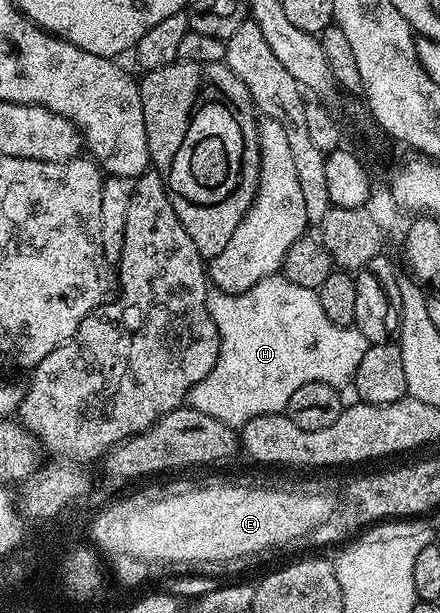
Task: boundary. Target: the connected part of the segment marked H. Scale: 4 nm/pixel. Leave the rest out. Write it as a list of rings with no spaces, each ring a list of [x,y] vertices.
[[[282,274],[267,276],[244,292],[212,291],[207,298],[207,309],[219,331],[219,357],[213,366],[213,370],[206,378],[201,382],[197,382],[197,386],[193,386],[189,404],[190,407],[201,410],[201,414],[209,414],[213,418],[217,418],[217,422],[225,422],[230,428],[236,430],[242,429],[243,425],[248,424],[253,416],[274,416],[282,413],[286,409],[289,398],[293,398],[293,393],[296,392],[298,387],[303,386],[305,382],[325,382],[334,388],[346,389],[346,384],[348,387],[354,381],[357,374],[357,366],[361,366],[361,358],[365,358],[365,350],[369,346],[365,334],[358,332],[354,326],[350,328],[337,326],[333,322],[329,322],[329,318],[325,318],[325,310],[321,310],[319,293],[316,289],[297,286],[297,282],[289,282]]]

